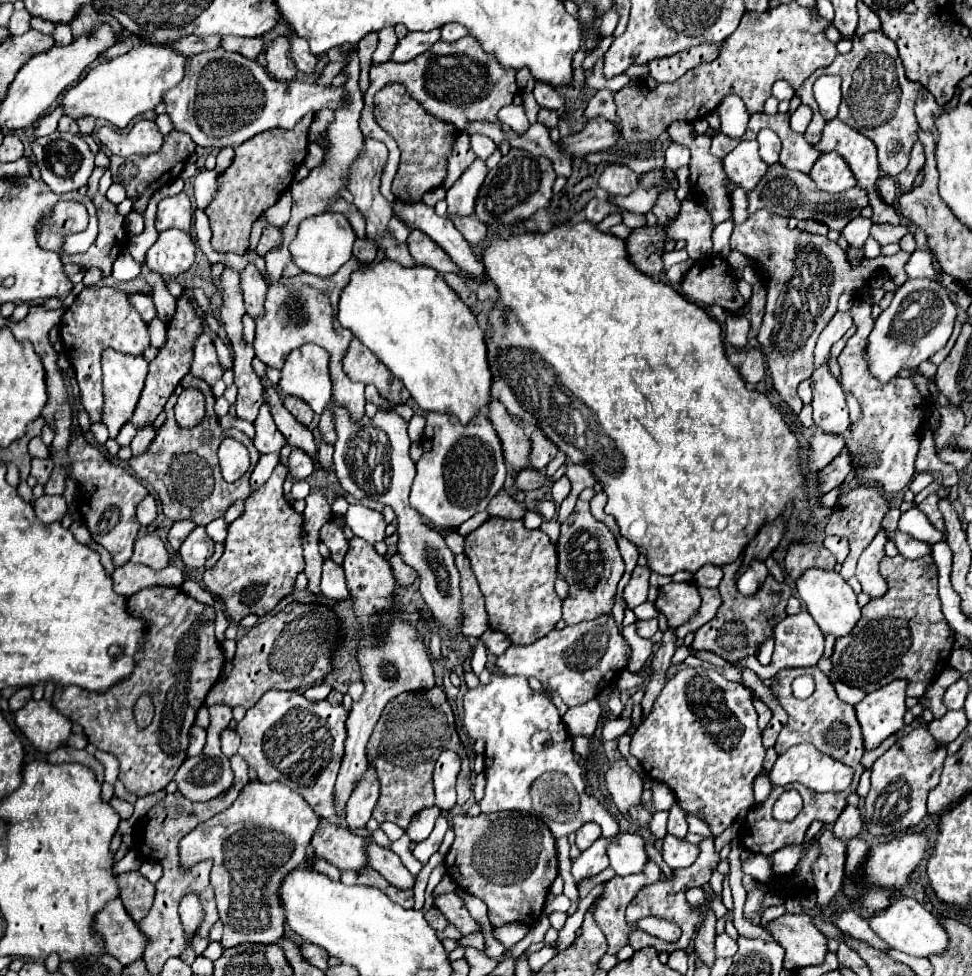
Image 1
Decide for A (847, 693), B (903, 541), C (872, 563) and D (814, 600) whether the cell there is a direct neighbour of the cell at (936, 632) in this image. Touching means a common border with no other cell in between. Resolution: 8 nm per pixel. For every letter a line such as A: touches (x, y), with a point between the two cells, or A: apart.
A: touches (851, 685)
B: touches (913, 559)
C: touches (883, 578)
D: touches (853, 627)

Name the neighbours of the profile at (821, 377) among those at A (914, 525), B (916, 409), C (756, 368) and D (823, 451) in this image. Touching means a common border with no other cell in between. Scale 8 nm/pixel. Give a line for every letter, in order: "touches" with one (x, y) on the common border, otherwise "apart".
A: apart
B: touches (841, 385)
C: apart
D: touches (831, 433)

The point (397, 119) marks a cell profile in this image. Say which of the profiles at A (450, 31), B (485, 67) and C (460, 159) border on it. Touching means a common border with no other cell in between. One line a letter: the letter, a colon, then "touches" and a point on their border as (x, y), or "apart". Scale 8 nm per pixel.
A: apart
B: touches (392, 136)
C: touches (448, 158)

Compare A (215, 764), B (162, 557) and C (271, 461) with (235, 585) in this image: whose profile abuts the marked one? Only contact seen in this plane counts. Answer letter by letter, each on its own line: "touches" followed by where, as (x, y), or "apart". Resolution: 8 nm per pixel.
A: apart
B: apart
C: touches (268, 478)

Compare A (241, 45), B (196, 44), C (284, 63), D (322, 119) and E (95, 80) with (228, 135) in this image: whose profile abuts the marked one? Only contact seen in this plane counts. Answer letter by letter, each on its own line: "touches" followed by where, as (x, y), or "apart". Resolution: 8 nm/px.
A: touches (238, 53)
B: touches (203, 51)
C: touches (277, 79)
D: touches (323, 109)
E: touches (179, 83)

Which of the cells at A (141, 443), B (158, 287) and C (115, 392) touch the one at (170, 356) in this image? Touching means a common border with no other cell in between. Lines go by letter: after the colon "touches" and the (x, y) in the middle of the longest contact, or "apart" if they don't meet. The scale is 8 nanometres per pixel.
A: touches (144, 424)
B: touches (173, 311)
C: touches (141, 391)

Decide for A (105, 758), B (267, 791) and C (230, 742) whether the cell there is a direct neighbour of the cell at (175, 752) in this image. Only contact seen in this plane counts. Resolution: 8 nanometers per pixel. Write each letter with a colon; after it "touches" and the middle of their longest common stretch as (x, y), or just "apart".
A: touches (115, 756)
B: apart
C: apart

